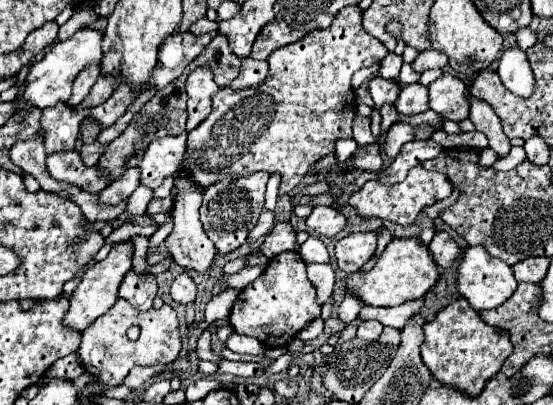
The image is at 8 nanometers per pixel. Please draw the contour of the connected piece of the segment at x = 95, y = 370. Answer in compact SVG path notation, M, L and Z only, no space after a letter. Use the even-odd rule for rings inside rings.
M118 298L116 304L96 318L84 332L82 332L82 344L78 348L80 364L86 368L86 372L98 376L96 380L102 384L118 386L126 378L126 374L134 366L156 366L156 364L168 364L172 362L180 352L180 334L178 334L178 318L172 306L164 304L162 308L150 308L146 312L134 310L130 302L124 302L124 298ZM130 326L140 326L140 338L136 342L130 342L126 338L126 330Z

